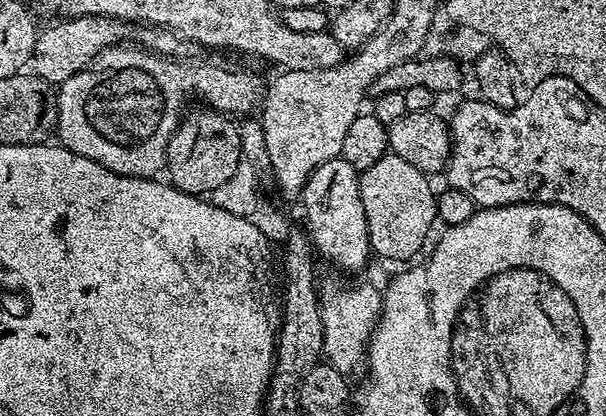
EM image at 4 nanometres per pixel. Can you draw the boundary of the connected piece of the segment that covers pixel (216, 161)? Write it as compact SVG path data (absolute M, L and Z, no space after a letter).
M211 108L200 109L204 110L189 109L180 119L180 127L174 132L168 145L166 178L171 185L182 192L197 196L210 196L214 192L214 188L226 184L226 180L230 180L230 176L234 176L234 172L238 169L238 164L242 160L240 137L238 136L238 125L229 115Z

